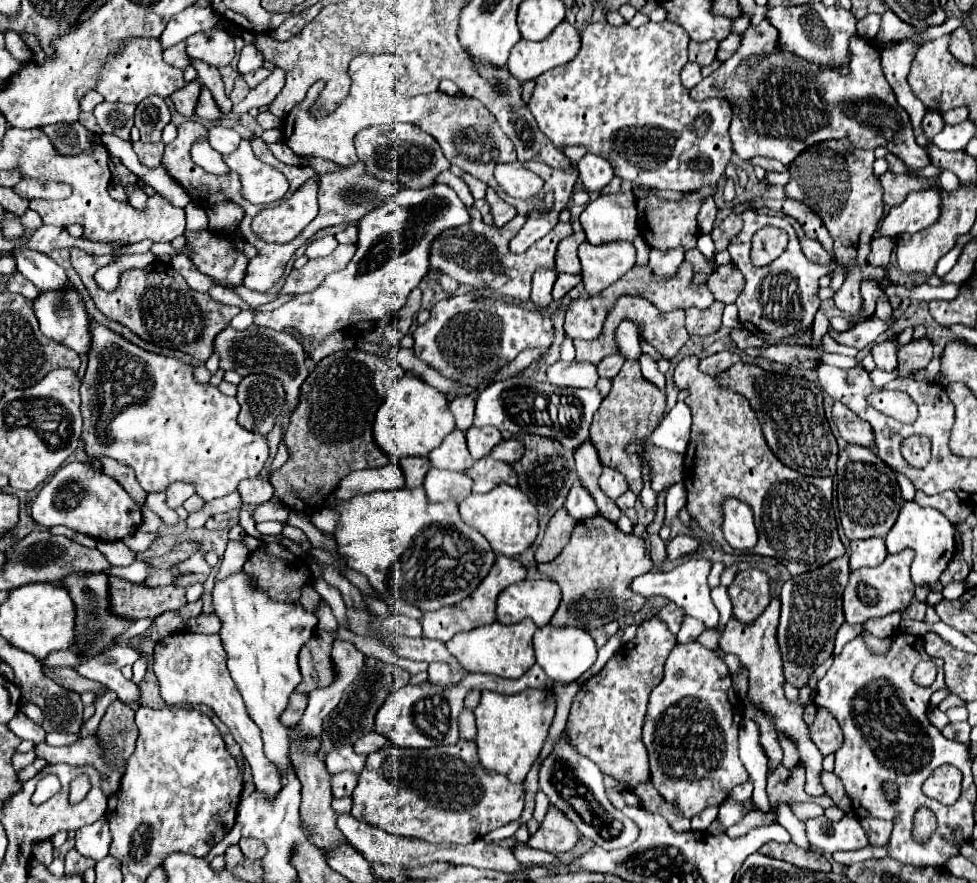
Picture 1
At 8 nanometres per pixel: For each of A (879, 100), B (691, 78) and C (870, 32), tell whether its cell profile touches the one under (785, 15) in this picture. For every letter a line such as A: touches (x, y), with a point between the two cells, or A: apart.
A: touches (806, 60)
B: apart
C: touches (856, 28)

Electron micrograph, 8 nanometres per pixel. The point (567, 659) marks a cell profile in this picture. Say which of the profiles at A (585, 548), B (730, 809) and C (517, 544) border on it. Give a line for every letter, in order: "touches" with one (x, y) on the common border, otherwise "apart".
A: touches (569, 626)
B: apart
C: apart

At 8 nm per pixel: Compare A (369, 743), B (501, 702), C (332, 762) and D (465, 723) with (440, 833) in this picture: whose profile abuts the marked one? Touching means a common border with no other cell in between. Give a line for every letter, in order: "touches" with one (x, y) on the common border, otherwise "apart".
A: touches (377, 750)
B: touches (492, 770)
C: touches (363, 765)
D: touches (466, 739)

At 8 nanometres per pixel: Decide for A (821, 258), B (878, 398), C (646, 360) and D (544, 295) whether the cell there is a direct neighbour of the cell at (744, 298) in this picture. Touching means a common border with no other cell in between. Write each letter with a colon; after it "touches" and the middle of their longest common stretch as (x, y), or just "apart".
A: touches (808, 258)
B: apart
C: apart
D: apart

